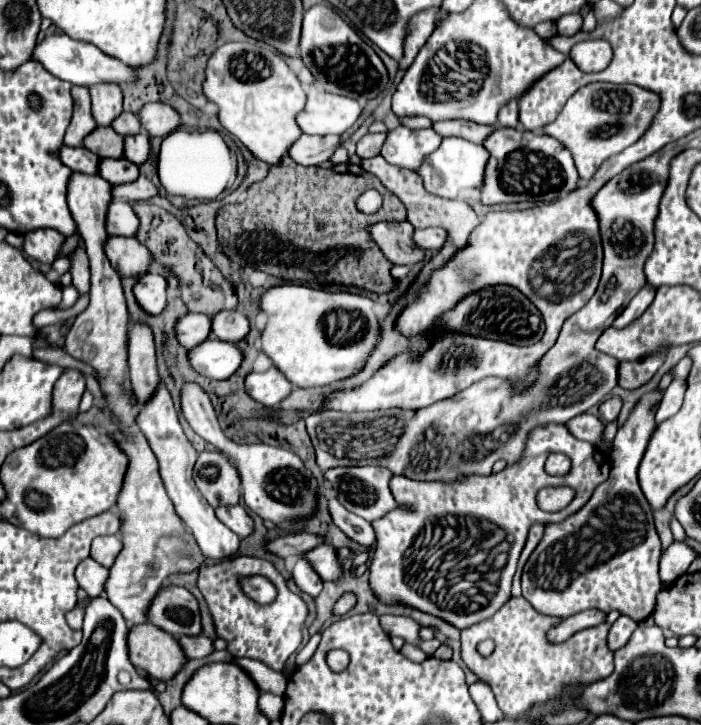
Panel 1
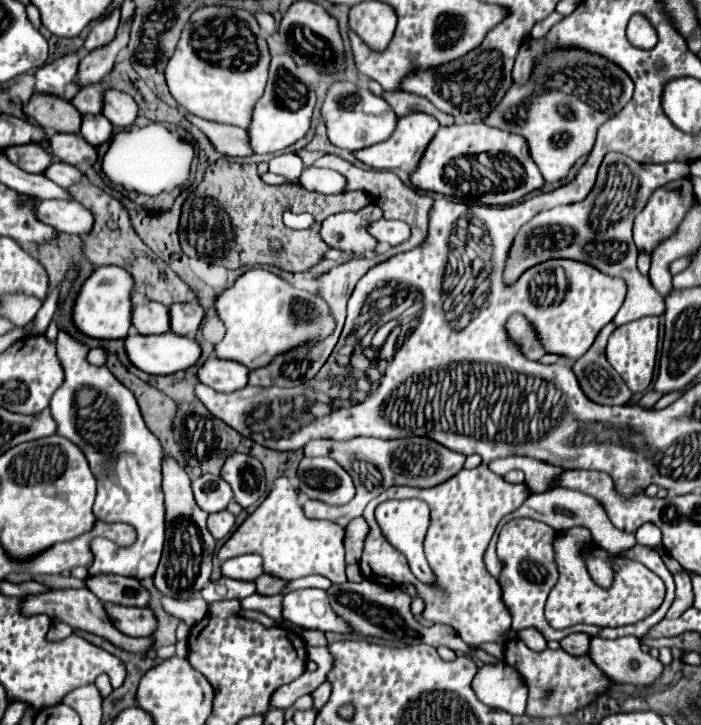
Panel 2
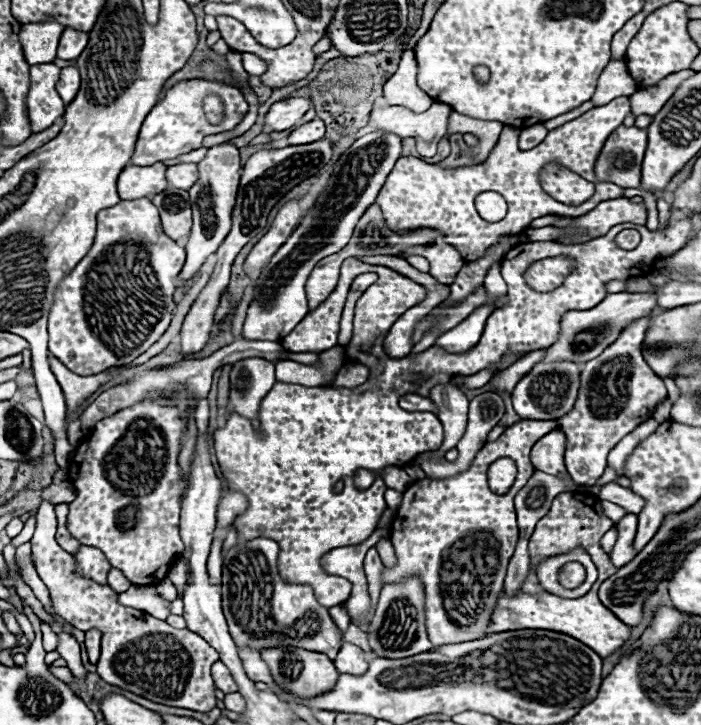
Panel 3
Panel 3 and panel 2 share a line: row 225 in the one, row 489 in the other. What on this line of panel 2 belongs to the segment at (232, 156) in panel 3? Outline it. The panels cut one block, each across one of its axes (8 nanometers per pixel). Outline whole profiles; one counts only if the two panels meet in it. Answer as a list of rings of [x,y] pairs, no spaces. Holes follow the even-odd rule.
[[[202,474],[192,482],[192,488],[200,508],[204,508],[210,514],[224,510],[234,498],[232,488],[220,476],[214,474]]]

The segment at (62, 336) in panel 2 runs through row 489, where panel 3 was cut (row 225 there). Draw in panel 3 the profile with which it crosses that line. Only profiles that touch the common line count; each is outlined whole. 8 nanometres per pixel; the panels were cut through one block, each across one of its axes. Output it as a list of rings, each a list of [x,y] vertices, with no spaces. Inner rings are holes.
[[[138,198],[138,200],[122,200],[120,204],[108,208],[108,210],[100,210],[98,212],[98,230],[96,230],[96,238],[94,238],[94,244],[92,248],[88,250],[88,254],[78,262],[78,266],[60,282],[60,290],[56,292],[56,298],[54,298],[54,306],[50,310],[50,318],[48,318],[48,334],[50,334],[50,340],[48,340],[48,348],[50,352],[62,362],[66,364],[66,368],[70,368],[72,372],[80,374],[80,376],[90,376],[90,374],[98,374],[98,372],[104,372],[112,366],[124,366],[124,364],[130,364],[132,360],[136,360],[140,354],[144,354],[170,326],[170,318],[172,318],[172,312],[174,312],[174,300],[172,300],[172,294],[174,294],[174,288],[176,288],[176,278],[184,266],[184,258],[186,258],[186,252],[184,248],[180,248],[176,242],[172,242],[172,238],[168,238],[162,230],[162,224],[160,224],[160,216],[158,216],[158,210],[156,206],[150,202],[150,198]]]

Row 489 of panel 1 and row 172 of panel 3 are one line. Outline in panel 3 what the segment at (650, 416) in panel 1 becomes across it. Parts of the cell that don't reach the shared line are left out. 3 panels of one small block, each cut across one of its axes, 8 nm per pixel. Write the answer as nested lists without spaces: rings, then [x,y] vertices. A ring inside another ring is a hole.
[[[620,126],[614,130],[596,160],[598,180],[612,182],[620,188],[638,188],[646,144],[646,130],[638,130],[634,126]]]

